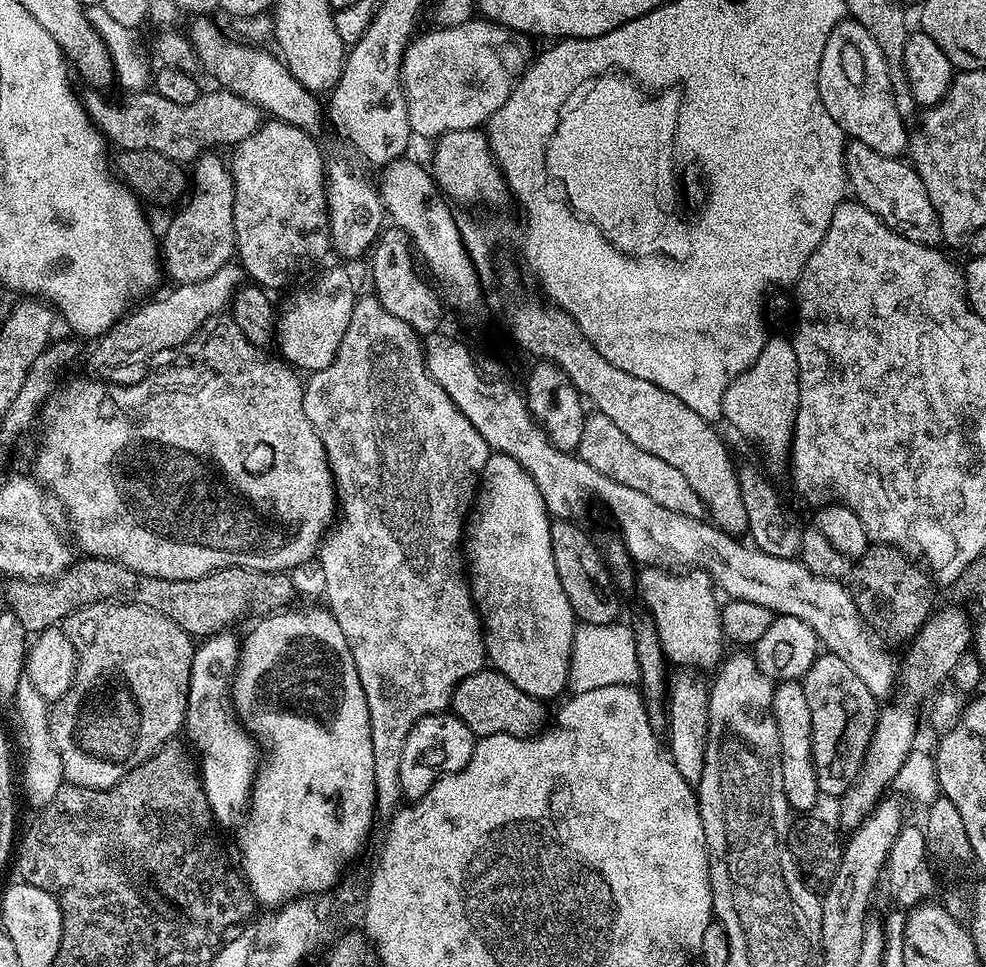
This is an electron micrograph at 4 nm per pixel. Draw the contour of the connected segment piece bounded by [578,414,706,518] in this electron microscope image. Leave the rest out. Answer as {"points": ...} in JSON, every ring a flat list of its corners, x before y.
{"points":[[592,414,585,419,582,430,582,442,578,449,580,459,584,460,598,474,606,474,606,478,614,478,614,482,622,482,622,486,630,486,633,490,642,490,646,498,654,498,658,506,664,506,666,510,677,512,682,516,693,516,700,518,705,515,704,503,690,490,690,482,682,478,679,470,674,470,674,466,669,466,667,462,662,462,662,458,654,458,654,454,646,454,610,418,599,414]]}

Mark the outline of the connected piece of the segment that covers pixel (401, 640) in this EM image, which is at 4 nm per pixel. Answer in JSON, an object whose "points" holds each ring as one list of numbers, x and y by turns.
{"points":[[361,295,359,299,357,299,356,305,353,306,353,314,350,317,350,326,347,327,346,334,342,337,341,346,338,348,337,356,334,358,333,364,325,369,320,369,317,372,311,373,304,384,304,409,306,410,306,418,310,418,310,422,318,434,318,438,322,438,322,446,328,455,328,464,332,467,332,478,336,482,336,491,338,493,338,519,335,521,334,526,328,529,323,539,321,539,318,549,320,572,324,575,324,596,328,599,328,601,326,601,326,607,328,611,331,612,332,617,338,622,338,626,342,626,342,634,346,634,346,646,350,646,350,654,354,654,354,666,358,670,358,682,362,682,362,694,366,694,366,706,370,712,370,742,374,742,376,810,381,817,386,816,386,818,391,817,402,804,400,767,402,766,402,750,404,749,404,743,410,734,410,730,423,718,423,716,434,716,443,713,445,709,451,705,453,688,457,688,463,680,470,678,475,672,481,671,486,664,484,634,480,622,480,613,476,611,476,605,472,599,472,589,470,587,470,581,466,575,466,561,462,555,462,541,466,531,466,521,470,515,470,509,475,501,478,491,480,473,484,471,484,467,486,466,486,462,490,455,490,449,487,442,482,438,482,434,478,434,478,430,474,430,474,426,464,417,462,410,458,410,458,406,452,401,450,394,446,394,446,390,442,390,442,386,438,386,438,382,434,382,434,378,428,373,428,368,424,365,425,355,425,345,422,343,421,337,417,335,417,332,415,332,410,325,407,325,401,318,396,318,394,314,390,314,385,306,379,304,374,295]]}

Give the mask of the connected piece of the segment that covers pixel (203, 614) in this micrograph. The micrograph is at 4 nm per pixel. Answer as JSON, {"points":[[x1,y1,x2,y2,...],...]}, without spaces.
{"points":[[84,558,59,580,13,580,4,588,7,607,30,634,57,627,71,612,91,604,137,604,166,614,170,622,182,626,193,638,207,638,231,629,243,616,253,612,260,618,287,609,296,596,291,575,283,572,259,572,249,568,219,568,193,580,154,578,138,574,118,562]]}

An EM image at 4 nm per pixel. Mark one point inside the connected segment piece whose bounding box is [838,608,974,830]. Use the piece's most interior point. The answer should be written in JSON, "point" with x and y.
{"point":[942,640]}

